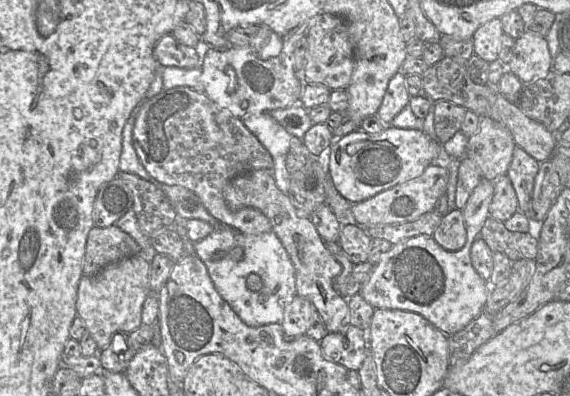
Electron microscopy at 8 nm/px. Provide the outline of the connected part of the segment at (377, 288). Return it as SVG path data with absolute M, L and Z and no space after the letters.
M482 179L471 193L462 210L466 228L466 243L457 251L448 251L441 247L432 236L419 234L394 244L389 251L382 254L380 261L374 265L369 281L361 288L360 294L374 309L398 309L420 314L447 336L466 327L484 310L489 296L490 285L474 269L470 249L479 237L485 220L489 217L488 208L494 193L492 181Z

